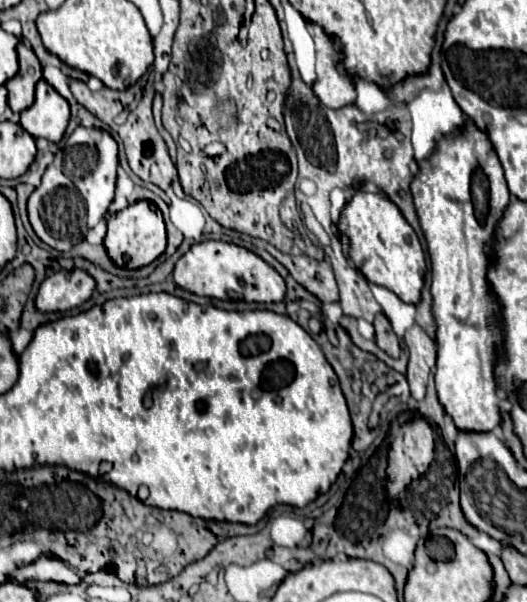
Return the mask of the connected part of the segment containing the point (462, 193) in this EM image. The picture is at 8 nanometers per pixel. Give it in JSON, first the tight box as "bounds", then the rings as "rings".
{"bounds":[411,121,511,431],"rings":[[[473,121],[465,123],[465,131],[453,131],[443,135],[435,143],[435,151],[419,163],[419,171],[411,181],[411,195],[415,201],[417,217],[427,241],[431,259],[431,295],[433,295],[433,319],[437,325],[437,373],[435,387],[441,405],[453,417],[455,425],[463,431],[491,431],[499,425],[499,399],[495,393],[495,345],[501,341],[501,321],[497,319],[497,301],[487,285],[489,253],[493,249],[493,229],[503,209],[509,205],[511,193],[501,169],[501,161],[489,141],[489,135]]]}

